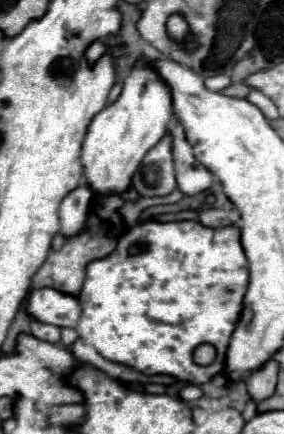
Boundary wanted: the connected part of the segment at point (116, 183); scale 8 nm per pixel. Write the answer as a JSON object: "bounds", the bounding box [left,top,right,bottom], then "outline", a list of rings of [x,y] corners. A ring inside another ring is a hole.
{"bounds":[82,64,172,194],"outline":[[[136,64],[124,80],[122,94],[116,102],[100,110],[86,132],[82,144],[82,168],[86,184],[98,194],[120,194],[130,186],[130,178],[140,166],[146,152],[158,144],[172,120],[170,86],[148,64]]]}

